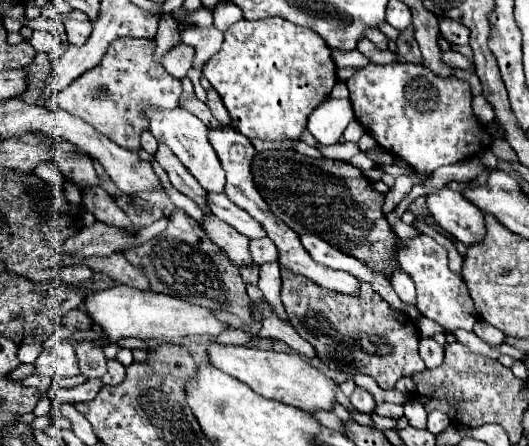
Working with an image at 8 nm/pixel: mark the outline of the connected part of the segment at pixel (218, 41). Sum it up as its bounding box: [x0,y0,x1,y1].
[182,26,224,68]

